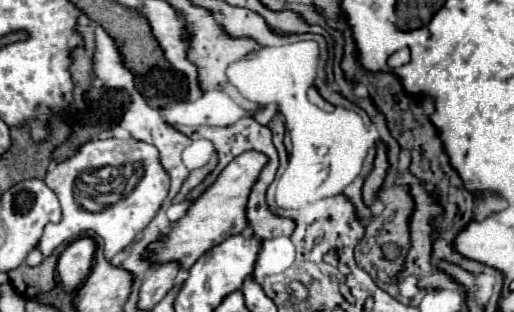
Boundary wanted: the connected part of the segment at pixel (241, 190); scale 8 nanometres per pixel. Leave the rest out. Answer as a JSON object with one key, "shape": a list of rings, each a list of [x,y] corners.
{"shape":[[[248,150],[236,156],[222,170],[218,180],[200,198],[192,202],[186,216],[172,226],[168,236],[150,246],[150,260],[152,262],[178,260],[184,268],[190,268],[202,254],[206,254],[206,250],[210,250],[210,246],[218,246],[218,242],[224,242],[228,236],[240,234],[246,228],[250,228],[250,224],[246,222],[246,198],[250,196],[250,186],[254,186],[266,162],[268,162],[266,154],[256,150]]]}

